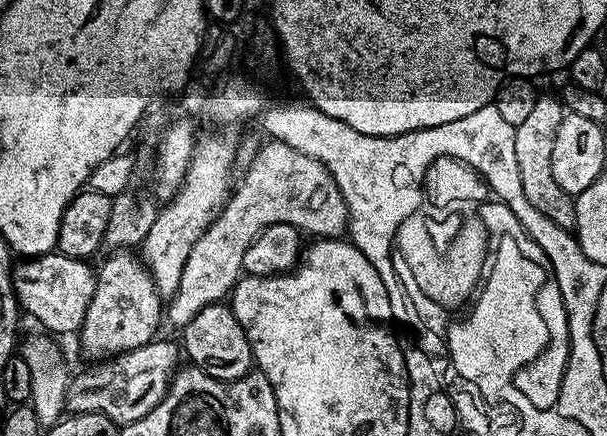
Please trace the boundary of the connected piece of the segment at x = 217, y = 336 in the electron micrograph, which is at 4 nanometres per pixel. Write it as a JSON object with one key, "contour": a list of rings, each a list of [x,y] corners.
{"contour":[[[228,303],[203,306],[203,310],[199,310],[199,314],[185,324],[179,340],[188,363],[216,380],[238,380],[254,367],[247,334],[243,334],[243,326],[239,326],[239,318],[235,318]]]}

